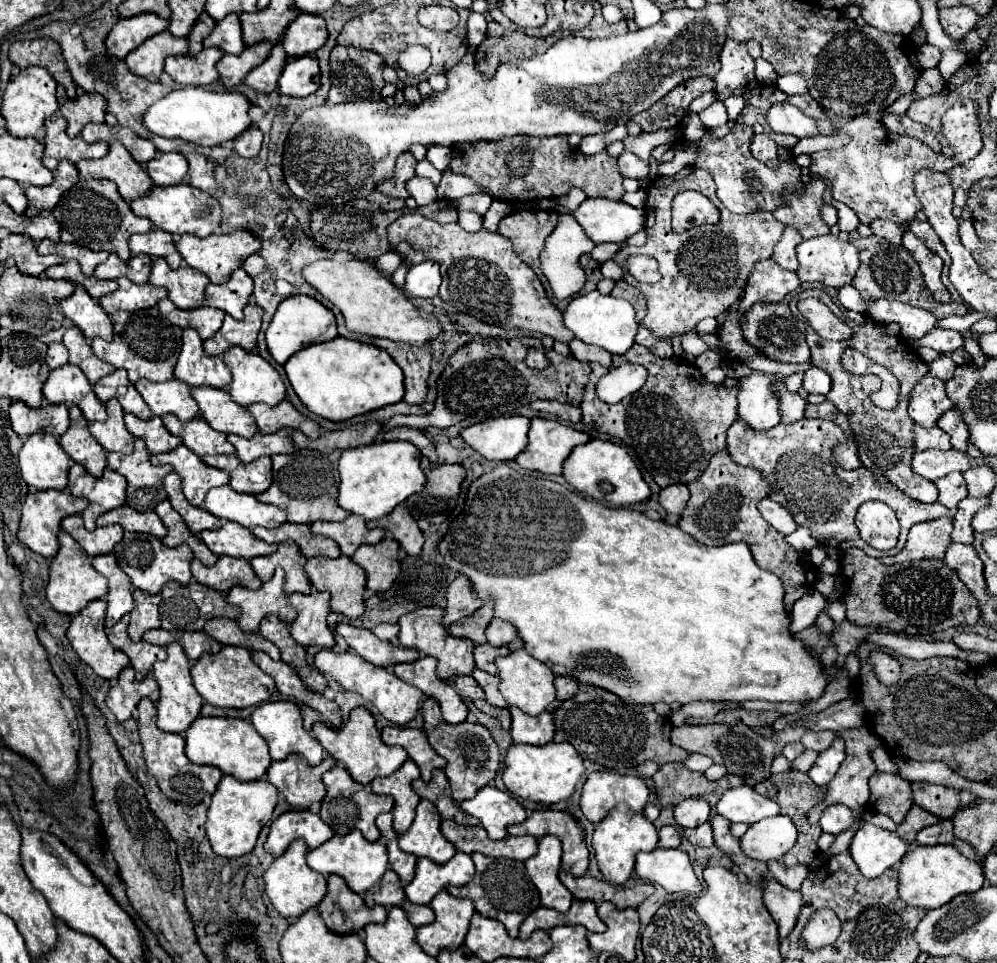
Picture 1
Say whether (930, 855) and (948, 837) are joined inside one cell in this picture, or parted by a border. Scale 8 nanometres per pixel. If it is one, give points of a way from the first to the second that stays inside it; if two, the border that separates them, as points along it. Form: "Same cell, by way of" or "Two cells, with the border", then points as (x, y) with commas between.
Two cells, with the border (919, 845), (935, 846), (938, 844), (949, 844), (950, 846), (954, 846), (954, 848), (957, 848), (958, 852), (966, 856), (966, 858), (982, 863)

